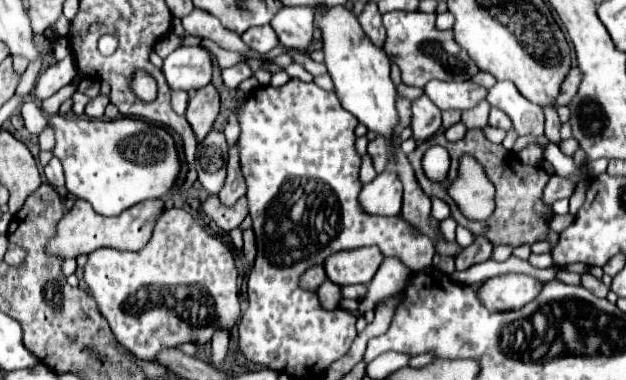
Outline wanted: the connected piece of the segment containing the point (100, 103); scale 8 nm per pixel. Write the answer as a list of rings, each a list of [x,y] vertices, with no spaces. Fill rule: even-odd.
[[[98,95],[98,97],[94,97],[88,105],[86,105],[86,115],[88,117],[92,117],[92,119],[102,119],[104,117],[104,109],[106,109],[106,105],[110,103],[110,99],[106,97],[106,95]]]

